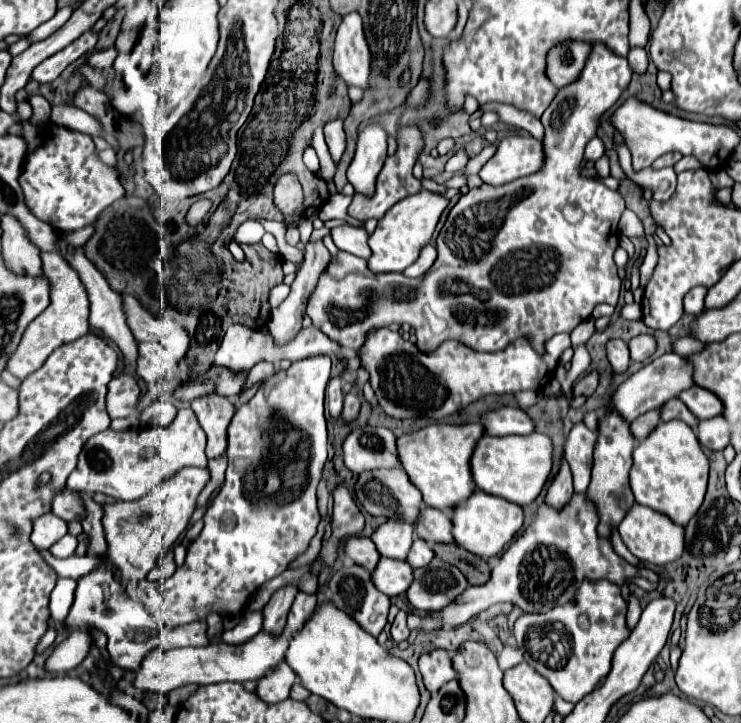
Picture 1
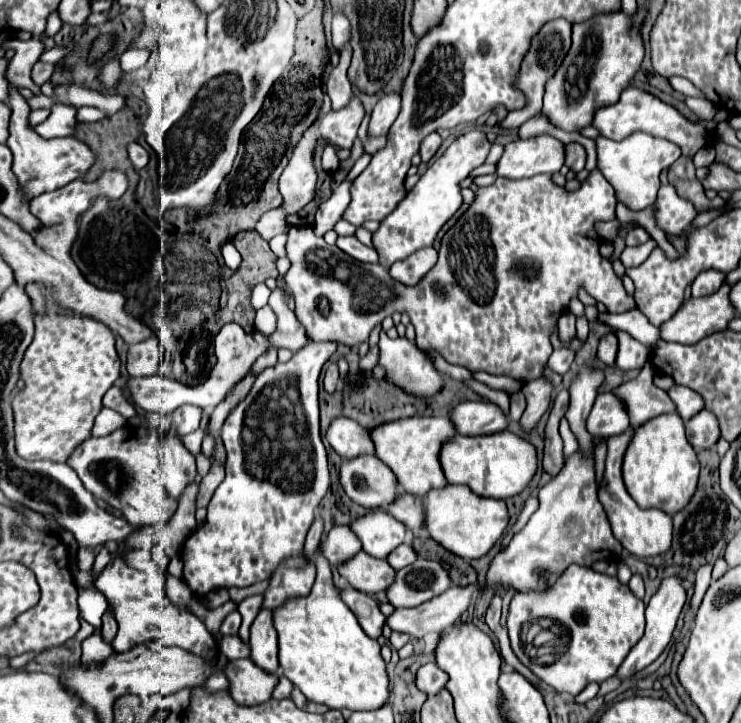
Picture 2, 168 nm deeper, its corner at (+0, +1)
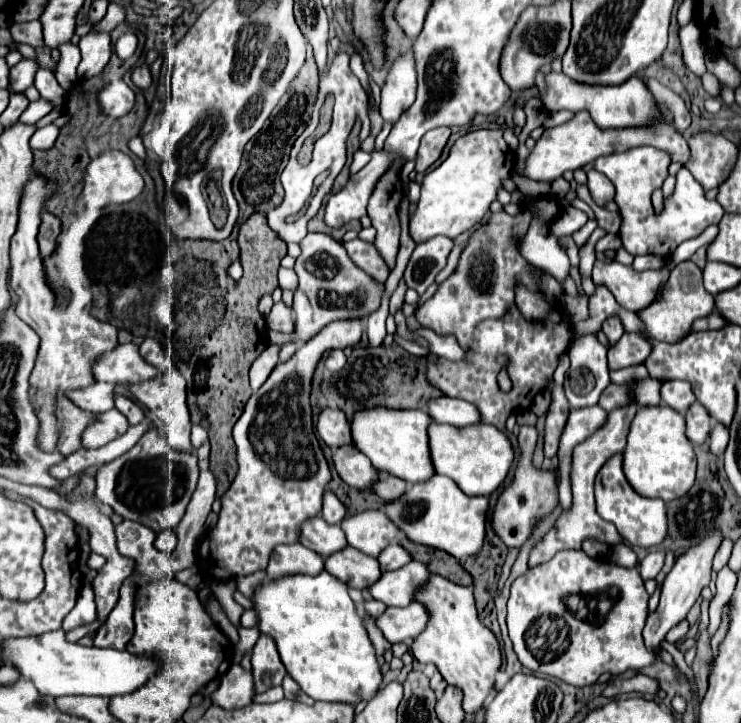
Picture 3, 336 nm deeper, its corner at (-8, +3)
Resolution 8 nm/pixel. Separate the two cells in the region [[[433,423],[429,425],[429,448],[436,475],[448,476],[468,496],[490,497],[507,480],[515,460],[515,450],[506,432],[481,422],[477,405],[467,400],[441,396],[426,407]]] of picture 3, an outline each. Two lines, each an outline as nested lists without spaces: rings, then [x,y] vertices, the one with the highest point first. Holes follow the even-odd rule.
[[[446,395],[438,397],[428,403],[426,411],[434,422],[450,424],[456,428],[473,427],[482,423],[477,405],[460,398]]]
[[[433,422],[429,425],[428,436],[436,475],[448,476],[468,496],[490,497],[507,480],[515,450],[504,430],[487,423],[456,428]]]

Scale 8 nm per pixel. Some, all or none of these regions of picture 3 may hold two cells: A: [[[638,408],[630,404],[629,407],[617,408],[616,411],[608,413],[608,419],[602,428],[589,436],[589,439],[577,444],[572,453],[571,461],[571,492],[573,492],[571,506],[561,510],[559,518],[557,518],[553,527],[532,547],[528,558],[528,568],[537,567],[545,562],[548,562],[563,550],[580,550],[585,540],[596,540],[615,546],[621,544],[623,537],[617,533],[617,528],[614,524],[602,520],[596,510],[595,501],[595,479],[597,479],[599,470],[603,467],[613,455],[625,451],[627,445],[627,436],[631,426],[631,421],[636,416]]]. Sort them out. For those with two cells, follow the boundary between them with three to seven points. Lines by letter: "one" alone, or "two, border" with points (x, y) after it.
A: one

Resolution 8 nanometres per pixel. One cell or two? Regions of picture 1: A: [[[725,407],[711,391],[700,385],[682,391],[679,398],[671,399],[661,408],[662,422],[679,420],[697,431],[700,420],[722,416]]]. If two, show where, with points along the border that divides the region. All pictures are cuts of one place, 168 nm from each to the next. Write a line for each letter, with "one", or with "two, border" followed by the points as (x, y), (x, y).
A: two, border (677, 398), (689, 409), (700, 419)

